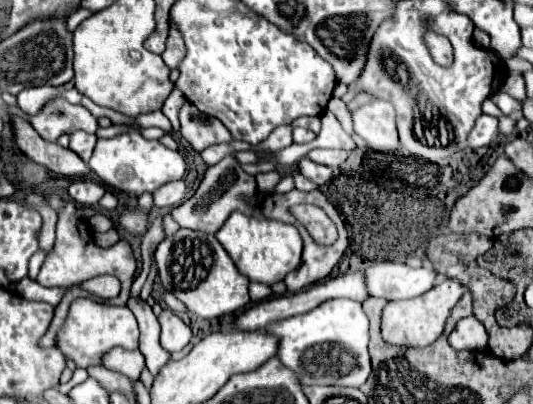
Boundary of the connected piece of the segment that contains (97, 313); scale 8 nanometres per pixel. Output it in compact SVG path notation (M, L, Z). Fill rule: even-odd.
M78 297L70 305L66 325L58 331L56 347L64 353L64 357L72 359L76 367L88 369L90 365L102 365L102 357L114 347L130 351L138 349L138 323L128 307L112 307L88 297Z

